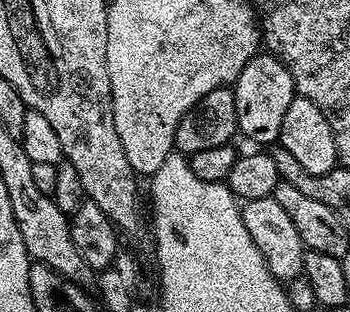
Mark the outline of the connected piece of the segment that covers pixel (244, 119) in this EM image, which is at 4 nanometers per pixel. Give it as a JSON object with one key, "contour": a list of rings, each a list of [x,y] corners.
{"contour":[[[255,55],[249,59],[247,66],[243,66],[239,78],[233,81],[231,87],[235,94],[238,133],[242,137],[245,135],[253,146],[276,145],[281,139],[283,117],[287,115],[287,106],[291,106],[295,95],[293,79],[287,66],[283,66],[283,62],[276,56]]]}

